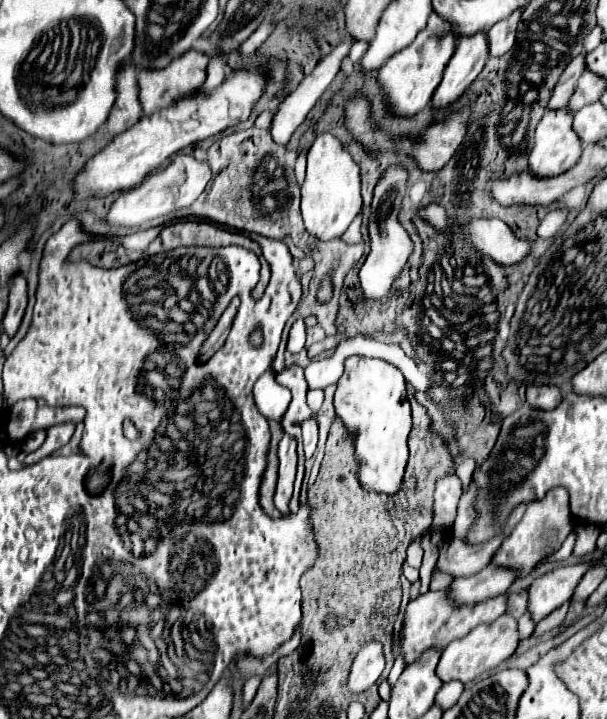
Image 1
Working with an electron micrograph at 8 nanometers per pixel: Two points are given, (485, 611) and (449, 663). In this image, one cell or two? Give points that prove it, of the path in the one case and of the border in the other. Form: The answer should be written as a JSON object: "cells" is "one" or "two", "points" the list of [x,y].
{"cells":"two","points":[[441,651],[450,642],[469,634],[476,626],[494,622],[494,620],[502,617],[505,613]]}

